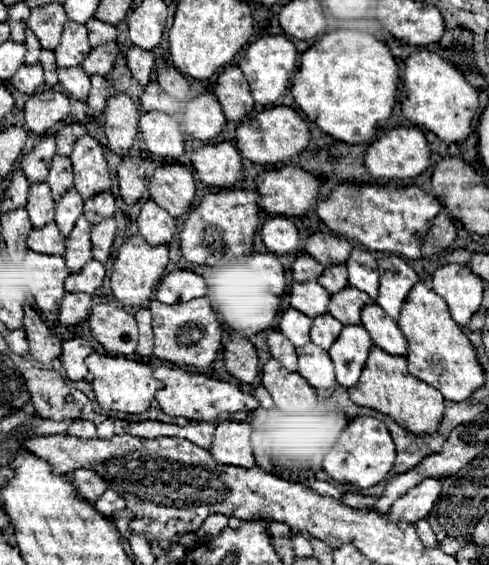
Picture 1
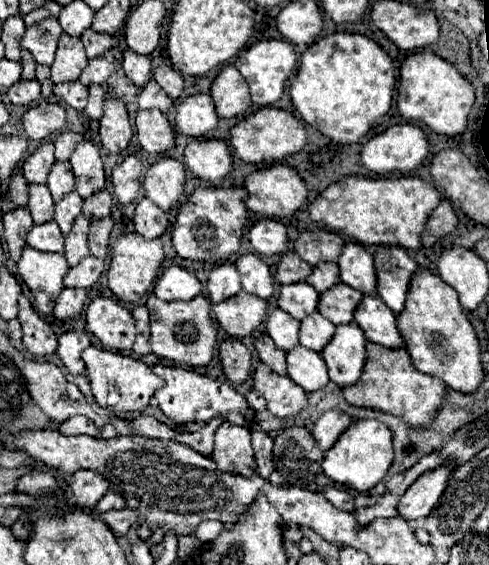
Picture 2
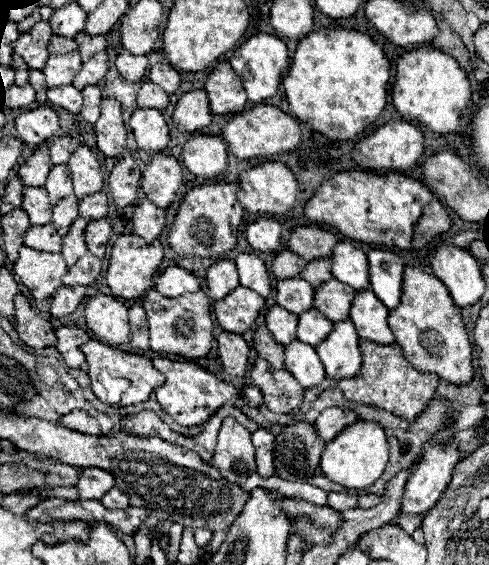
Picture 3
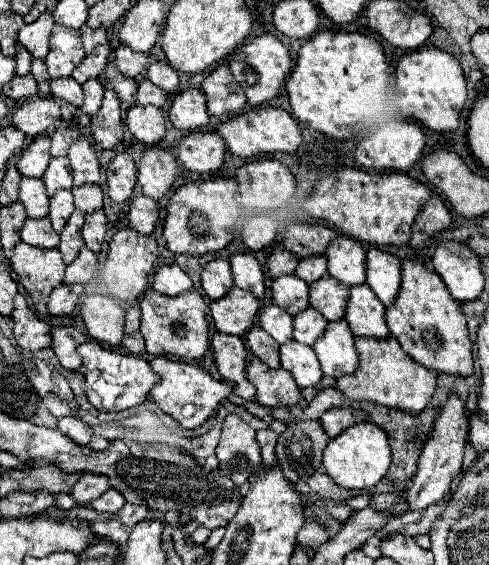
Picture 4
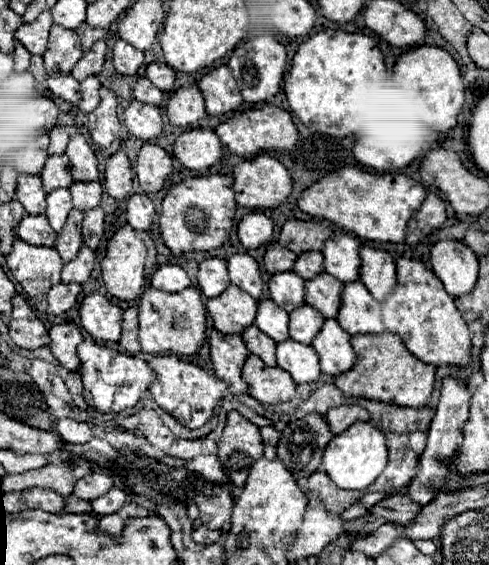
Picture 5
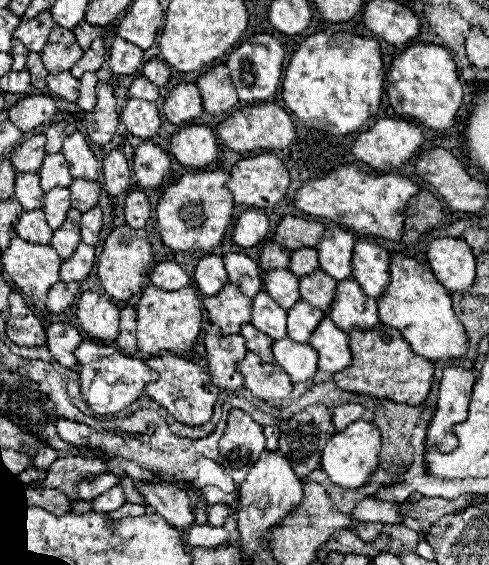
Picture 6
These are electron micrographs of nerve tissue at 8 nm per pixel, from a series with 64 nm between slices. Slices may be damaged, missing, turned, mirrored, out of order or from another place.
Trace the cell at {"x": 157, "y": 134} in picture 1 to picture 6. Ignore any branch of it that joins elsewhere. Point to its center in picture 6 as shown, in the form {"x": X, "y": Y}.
{"x": 140, "y": 117}

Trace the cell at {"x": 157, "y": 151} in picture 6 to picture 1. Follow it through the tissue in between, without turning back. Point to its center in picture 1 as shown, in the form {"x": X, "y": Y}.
{"x": 172, "y": 187}

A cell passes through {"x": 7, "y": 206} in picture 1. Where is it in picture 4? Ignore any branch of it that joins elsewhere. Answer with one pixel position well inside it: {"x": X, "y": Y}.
{"x": 9, "y": 193}

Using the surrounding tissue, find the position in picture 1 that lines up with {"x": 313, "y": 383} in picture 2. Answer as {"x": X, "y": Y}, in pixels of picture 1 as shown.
{"x": 318, "y": 378}

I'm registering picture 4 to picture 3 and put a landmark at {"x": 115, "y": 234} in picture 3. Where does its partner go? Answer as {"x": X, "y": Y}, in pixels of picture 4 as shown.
{"x": 114, "y": 231}

